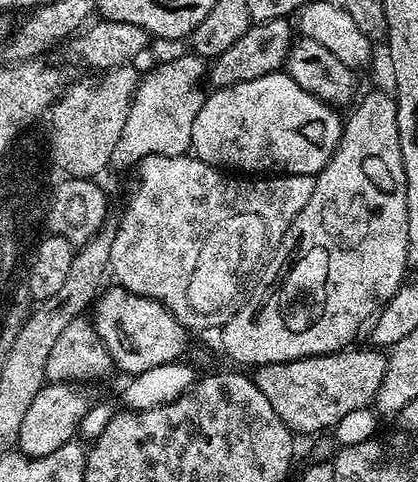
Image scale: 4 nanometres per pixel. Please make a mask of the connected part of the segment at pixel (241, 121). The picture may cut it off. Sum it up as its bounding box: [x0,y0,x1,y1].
[189,73,344,177]

